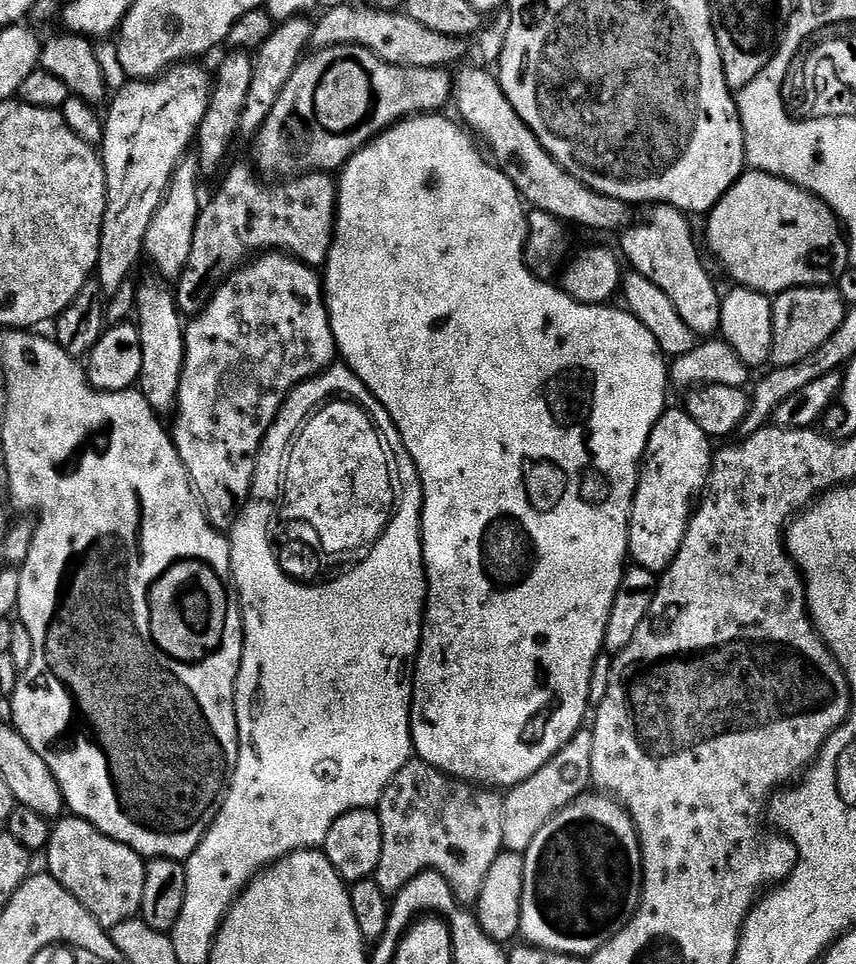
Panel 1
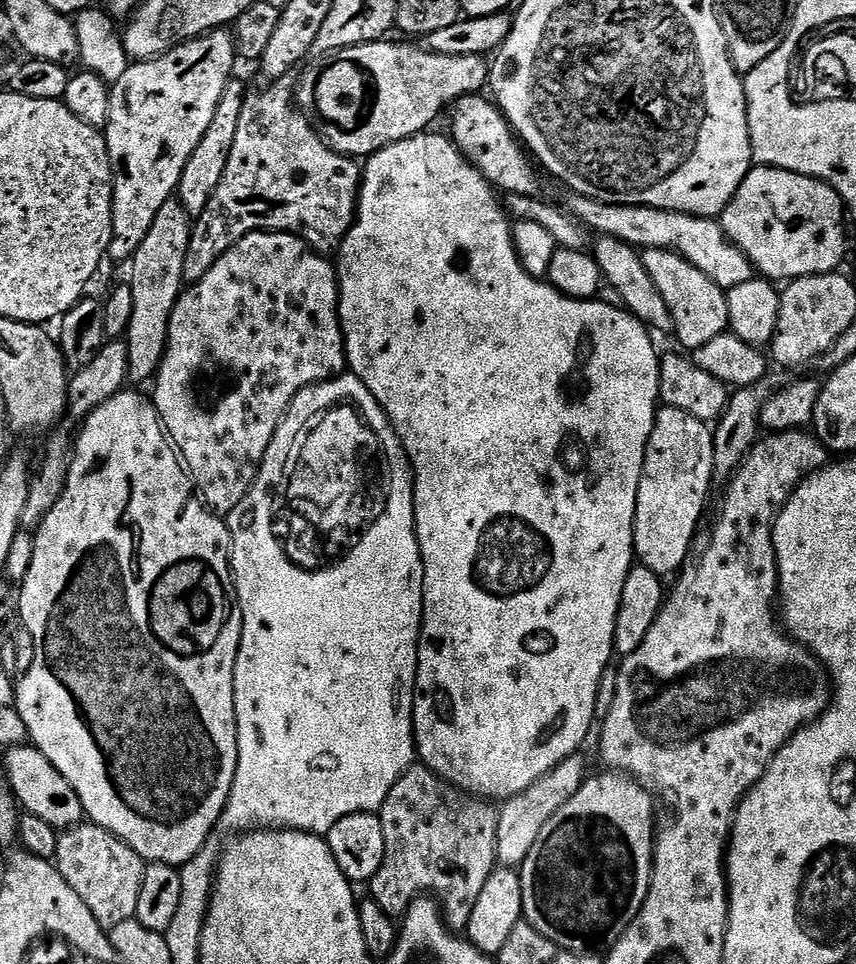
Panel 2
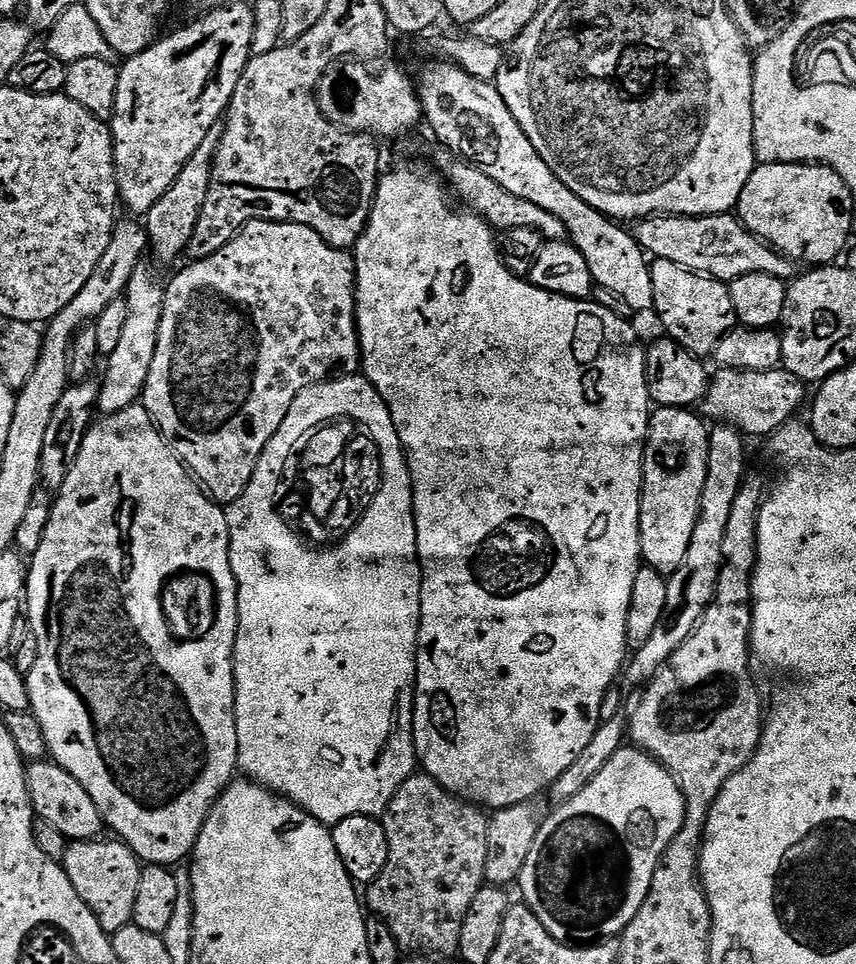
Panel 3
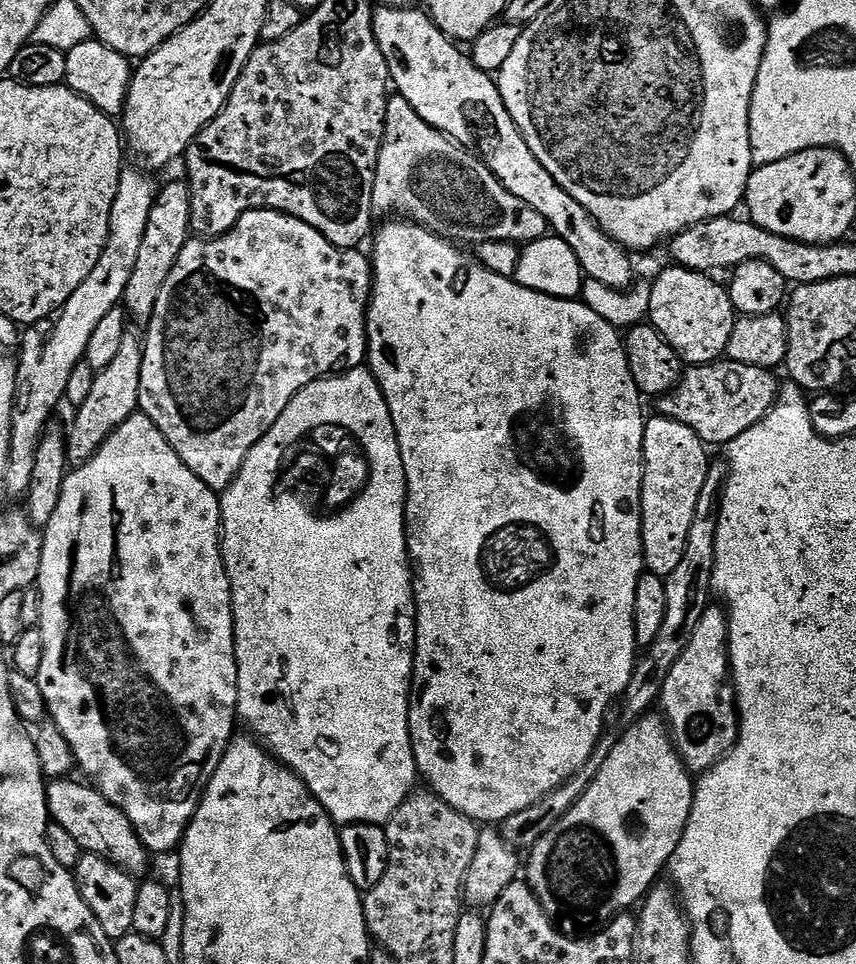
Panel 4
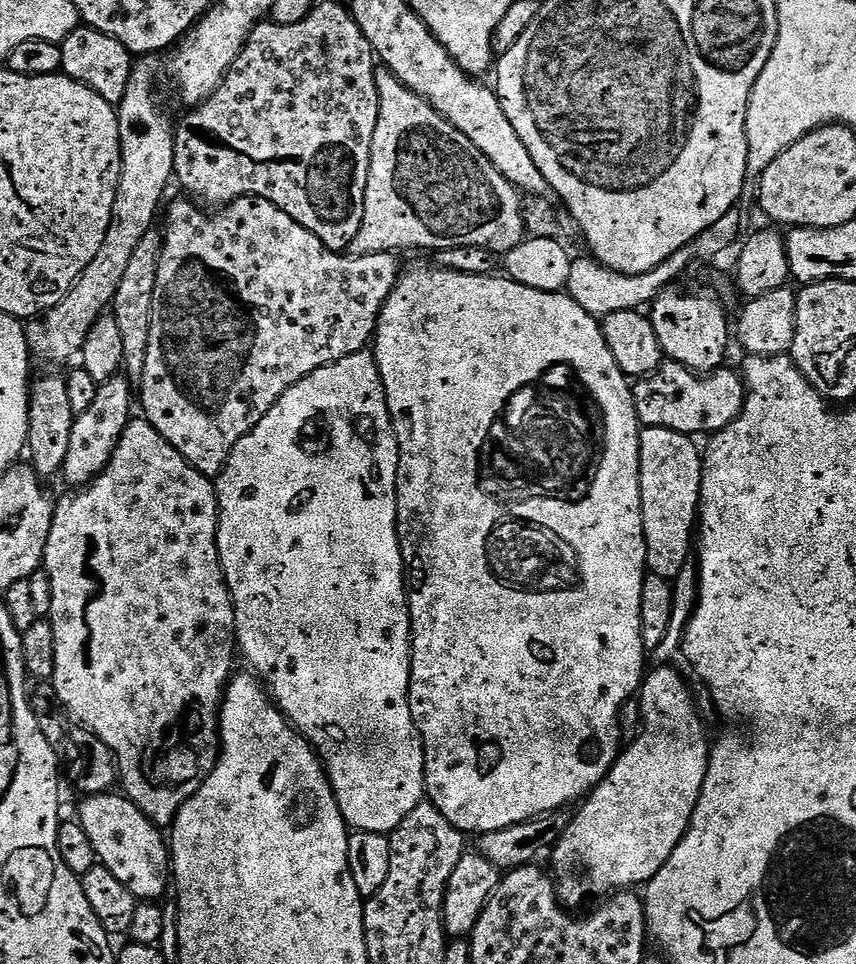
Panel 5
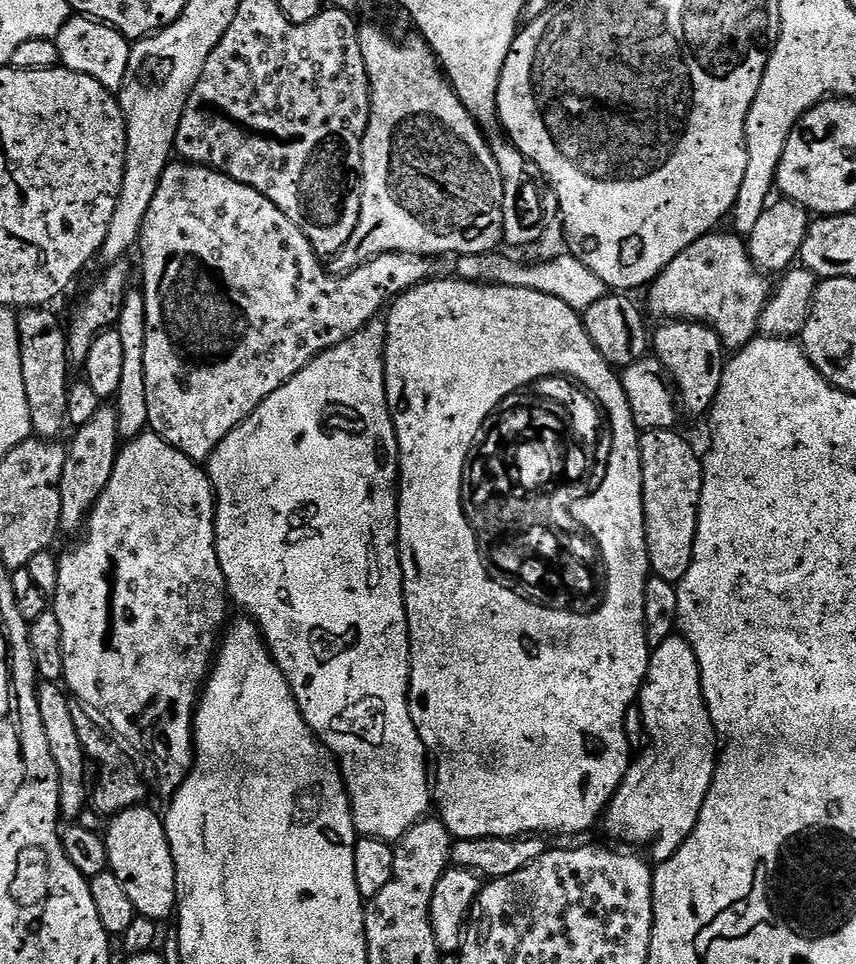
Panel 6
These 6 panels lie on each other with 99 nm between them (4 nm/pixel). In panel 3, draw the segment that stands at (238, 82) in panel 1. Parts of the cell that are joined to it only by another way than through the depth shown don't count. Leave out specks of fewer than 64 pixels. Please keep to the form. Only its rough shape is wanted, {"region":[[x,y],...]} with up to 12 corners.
{"region":[[223,127],[210,129],[146,213],[157,265],[187,253]]}

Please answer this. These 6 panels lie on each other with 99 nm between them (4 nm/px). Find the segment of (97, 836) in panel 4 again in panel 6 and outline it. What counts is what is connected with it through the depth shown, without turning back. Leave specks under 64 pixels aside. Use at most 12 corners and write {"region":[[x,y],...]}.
{"region":[[161,813],[107,821],[108,867],[137,913],[176,910],[176,867]]}

